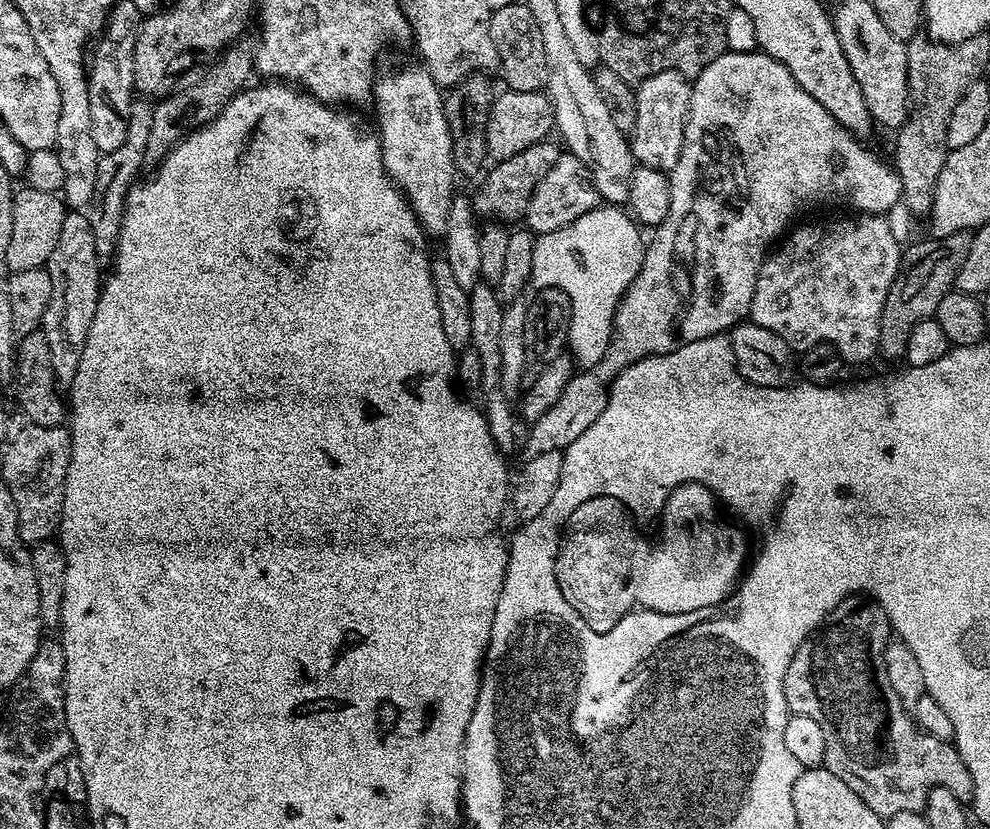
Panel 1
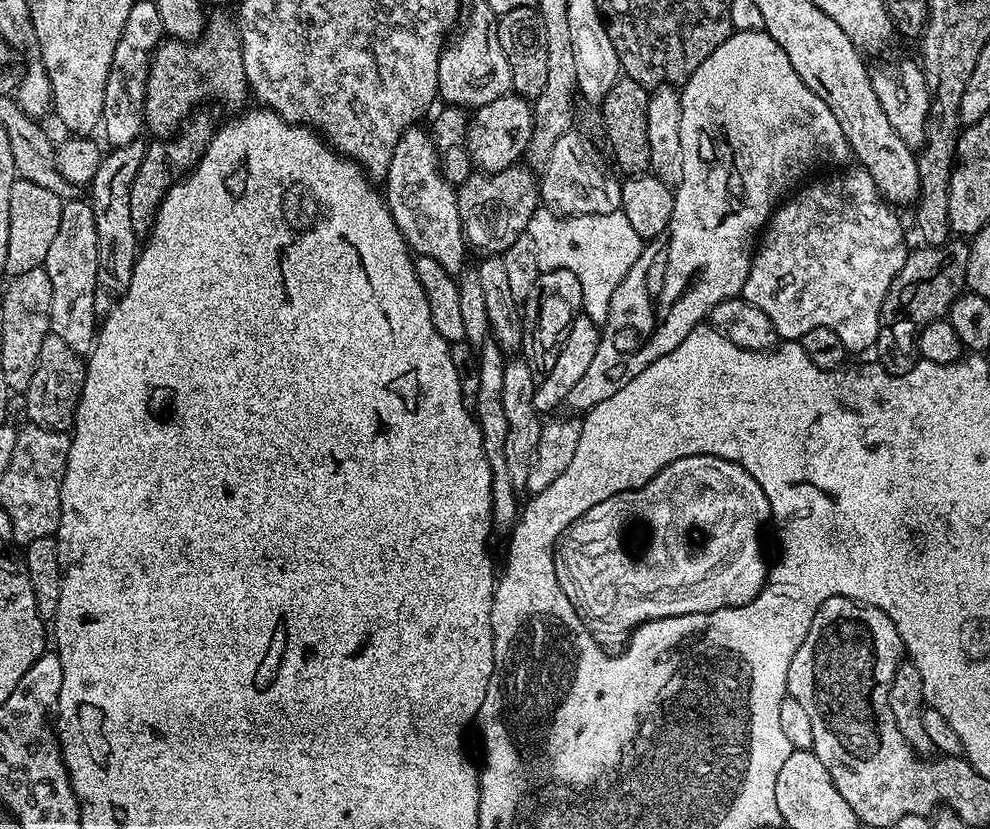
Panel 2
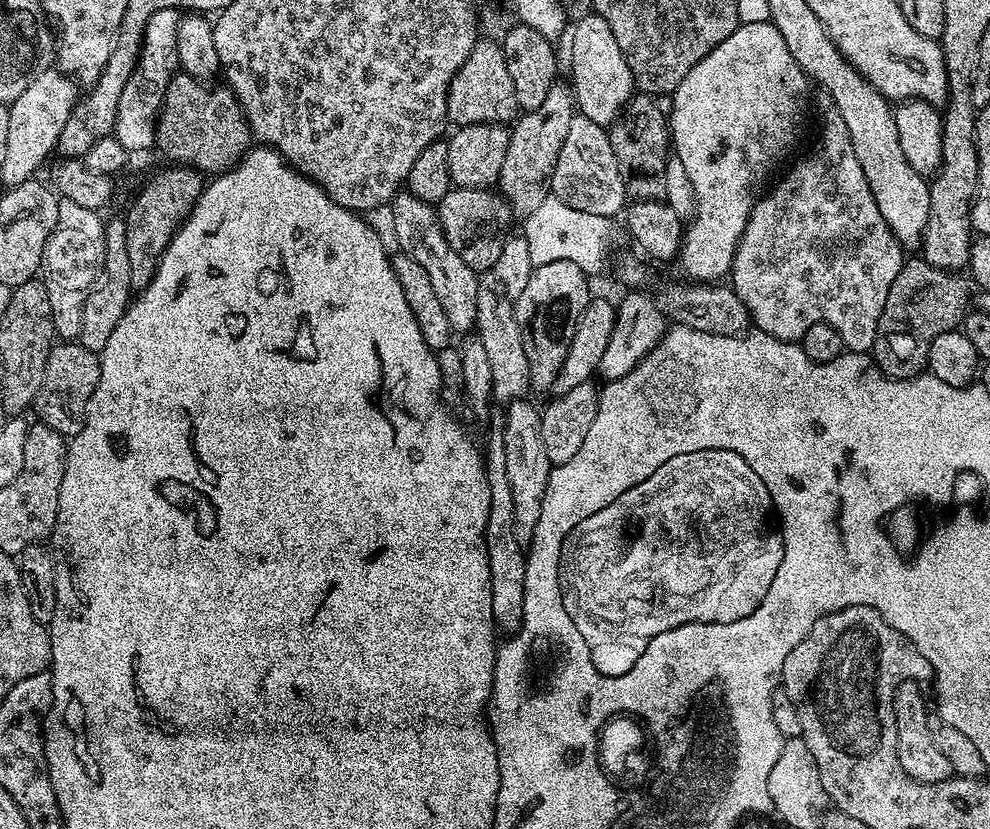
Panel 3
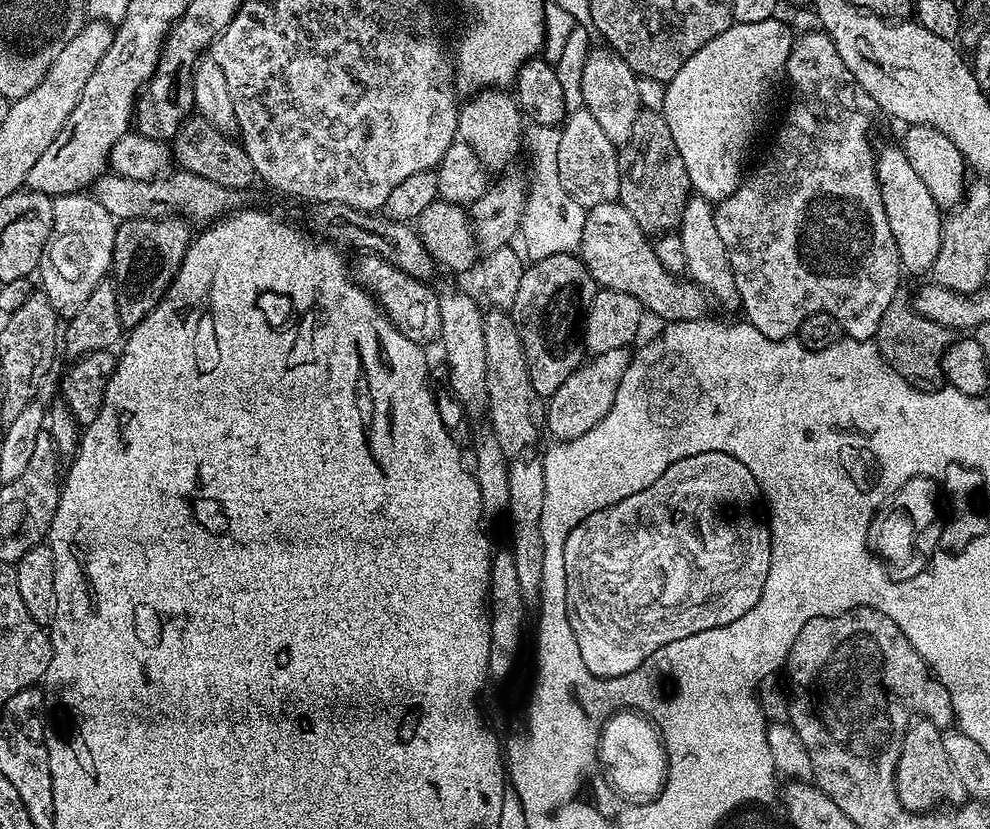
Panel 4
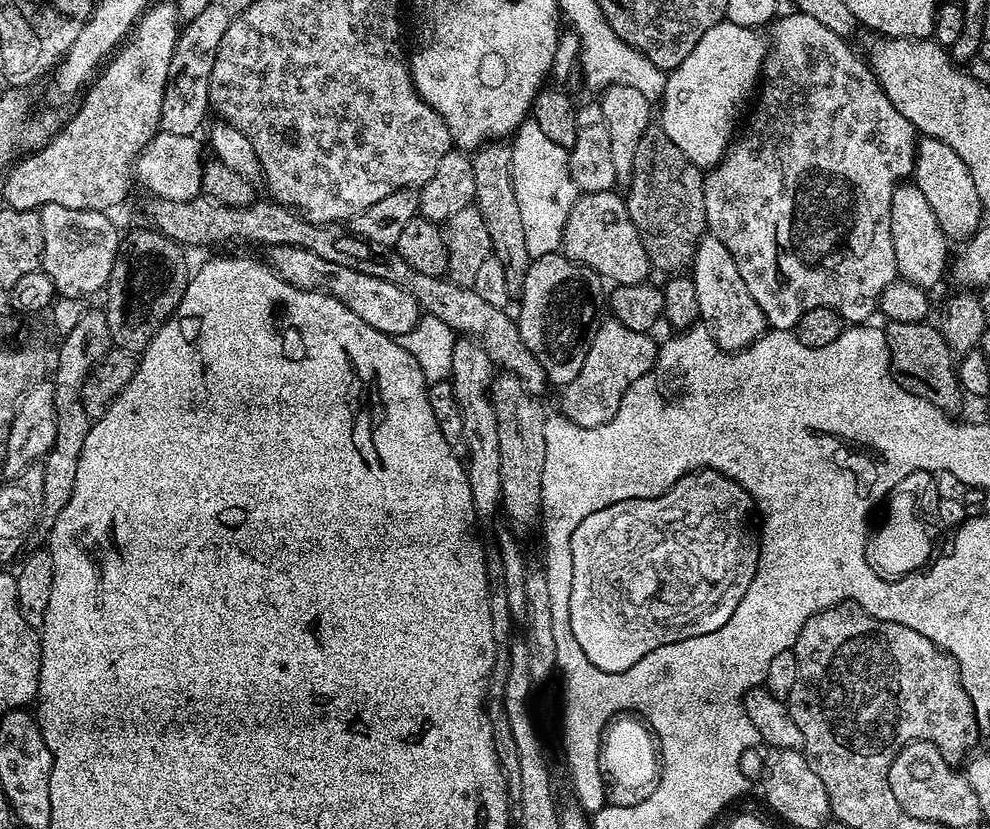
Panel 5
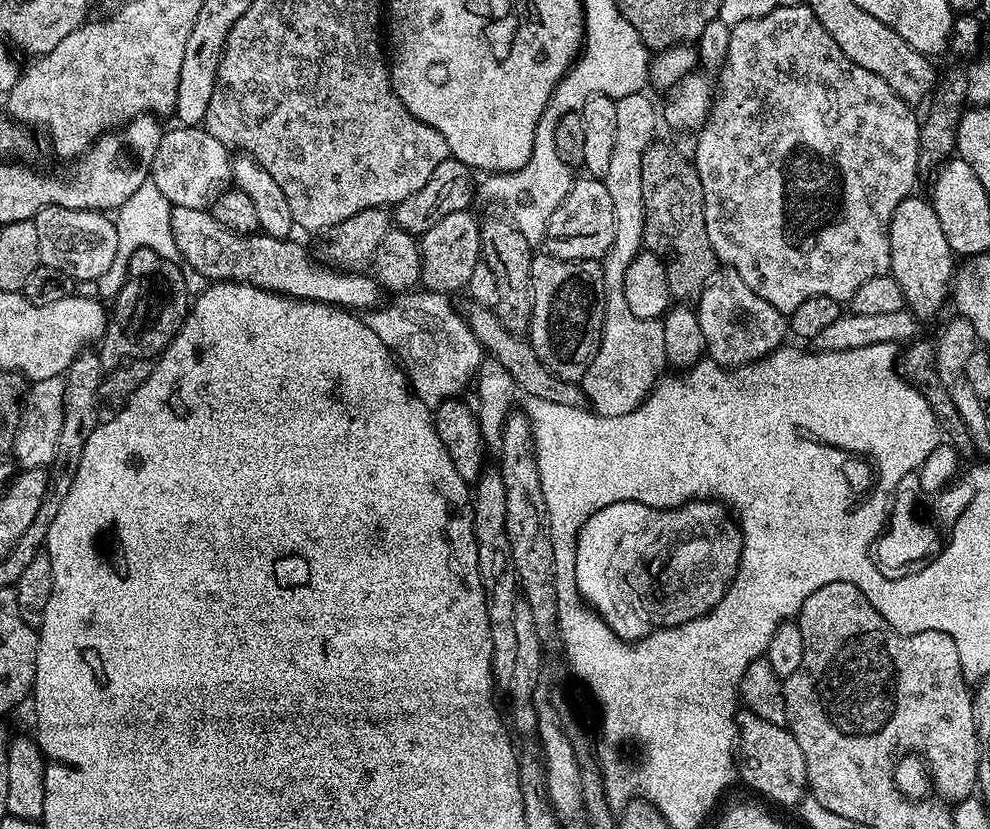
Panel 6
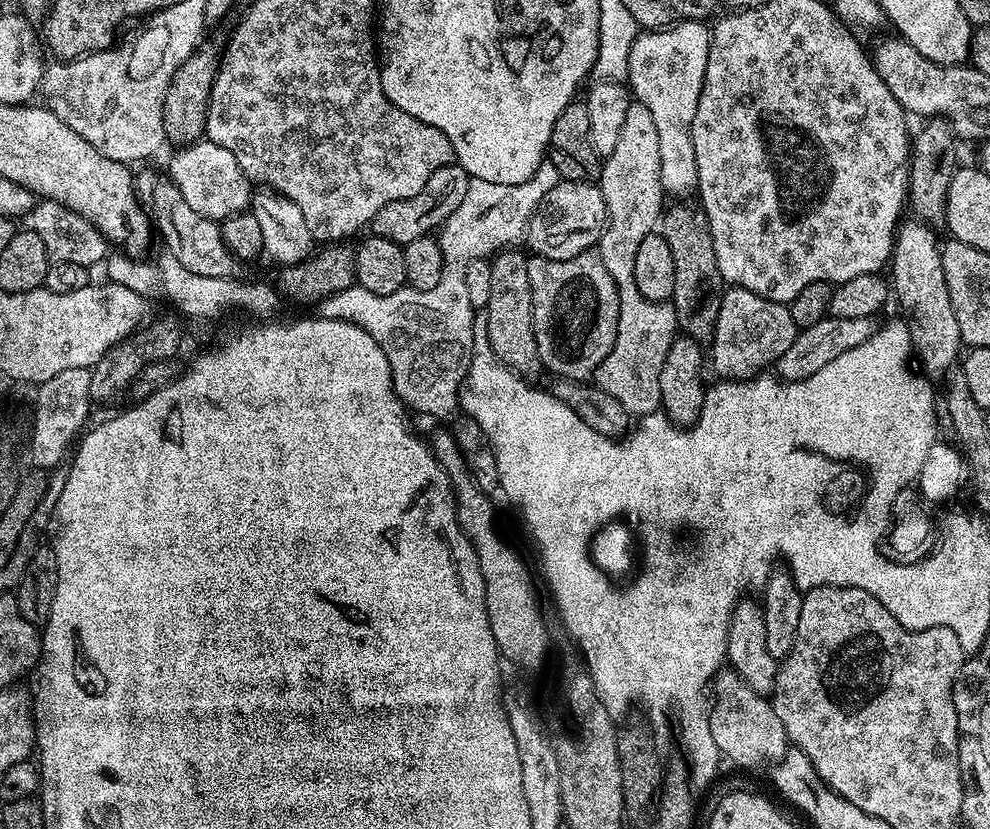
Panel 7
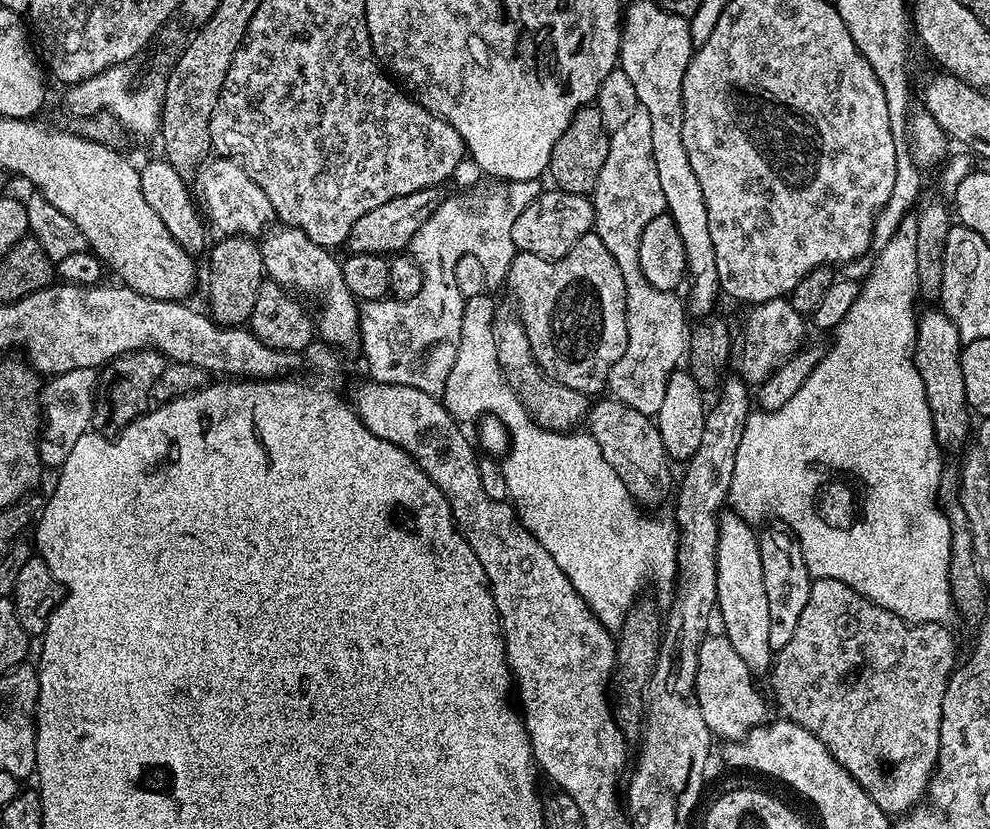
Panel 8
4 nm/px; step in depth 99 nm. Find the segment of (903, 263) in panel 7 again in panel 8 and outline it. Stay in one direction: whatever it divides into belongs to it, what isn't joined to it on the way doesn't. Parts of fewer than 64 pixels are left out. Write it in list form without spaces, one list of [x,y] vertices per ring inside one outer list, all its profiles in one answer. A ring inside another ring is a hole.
[[[943,310],[935,311],[919,313],[916,322],[916,353],[912,357],[922,378],[922,386],[926,386],[926,402],[930,406],[936,441],[945,453],[959,453],[969,443],[968,416],[970,417],[970,409],[966,402],[966,385],[962,382],[962,341],[958,334],[958,326],[950,322]]]

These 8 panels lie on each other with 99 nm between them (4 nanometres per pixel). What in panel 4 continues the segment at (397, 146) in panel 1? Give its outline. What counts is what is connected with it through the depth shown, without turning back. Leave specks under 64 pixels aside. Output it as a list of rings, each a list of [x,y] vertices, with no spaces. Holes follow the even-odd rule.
[[[448,288],[439,293],[442,310],[442,330],[439,347],[444,347],[444,360],[448,363],[448,382],[455,399],[464,407],[469,417],[482,417],[488,412],[488,394],[486,386],[486,349],[483,333],[485,313],[476,305],[476,300],[468,292],[459,292]]]

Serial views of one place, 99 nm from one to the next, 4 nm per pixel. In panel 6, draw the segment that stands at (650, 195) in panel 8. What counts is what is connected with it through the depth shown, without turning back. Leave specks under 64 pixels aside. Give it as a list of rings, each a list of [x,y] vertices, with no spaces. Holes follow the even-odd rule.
[[[647,91],[638,94],[626,94],[626,98],[616,101],[614,119],[618,121],[614,129],[614,154],[610,157],[610,170],[606,170],[603,176],[606,190],[610,190],[610,202],[614,202],[614,242],[610,250],[602,257],[604,270],[604,332],[600,335],[600,348],[594,354],[590,366],[586,370],[582,381],[582,396],[589,400],[591,411],[597,416],[621,416],[630,414],[641,402],[652,393],[656,381],[661,379],[666,368],[666,341],[662,330],[663,323],[660,320],[650,318],[638,318],[634,310],[626,303],[626,270],[630,262],[644,248],[644,223],[646,214],[643,213],[642,198],[642,158],[646,150],[651,147],[656,136],[656,120],[658,124],[658,108],[652,105]]]

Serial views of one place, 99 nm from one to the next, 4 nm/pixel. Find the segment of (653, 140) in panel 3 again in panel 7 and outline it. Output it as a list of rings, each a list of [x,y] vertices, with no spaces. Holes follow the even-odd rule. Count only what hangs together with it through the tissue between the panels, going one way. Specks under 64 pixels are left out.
[[[694,206],[669,208],[661,215],[660,233],[670,246],[674,259],[674,294],[670,303],[675,310],[679,331],[704,344],[711,341],[717,316],[722,311],[725,283],[721,278],[718,260],[714,255],[713,238],[703,211]]]

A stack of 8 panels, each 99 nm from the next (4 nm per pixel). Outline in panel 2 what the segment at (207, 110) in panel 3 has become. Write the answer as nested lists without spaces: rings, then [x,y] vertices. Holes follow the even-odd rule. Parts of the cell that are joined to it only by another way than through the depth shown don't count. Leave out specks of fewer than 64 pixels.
[[[224,12],[207,17],[199,40],[185,42],[168,38],[152,53],[144,95],[145,129],[152,131],[156,138],[175,136],[185,117],[199,109],[203,100],[217,100],[226,111],[232,112],[228,114],[243,113],[244,103],[250,100],[246,66],[242,66],[240,25]]]

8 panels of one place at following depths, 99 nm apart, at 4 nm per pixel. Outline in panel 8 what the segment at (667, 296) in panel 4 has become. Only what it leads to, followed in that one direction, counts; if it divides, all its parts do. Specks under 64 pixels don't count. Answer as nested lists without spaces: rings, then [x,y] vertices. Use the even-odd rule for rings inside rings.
[[[559,190],[541,191],[540,198],[530,202],[522,214],[514,221],[514,246],[517,252],[538,254],[547,260],[562,258],[587,232],[593,231],[596,222],[596,211],[588,196],[579,196]]]

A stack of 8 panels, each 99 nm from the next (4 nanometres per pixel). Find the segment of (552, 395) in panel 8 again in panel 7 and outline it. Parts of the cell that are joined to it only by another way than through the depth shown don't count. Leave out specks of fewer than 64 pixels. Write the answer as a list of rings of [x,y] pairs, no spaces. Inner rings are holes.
[[[509,246],[490,260],[490,302],[482,314],[486,318],[486,334],[496,357],[503,364],[525,378],[541,371],[538,342],[534,334],[534,306],[530,290],[528,256]]]

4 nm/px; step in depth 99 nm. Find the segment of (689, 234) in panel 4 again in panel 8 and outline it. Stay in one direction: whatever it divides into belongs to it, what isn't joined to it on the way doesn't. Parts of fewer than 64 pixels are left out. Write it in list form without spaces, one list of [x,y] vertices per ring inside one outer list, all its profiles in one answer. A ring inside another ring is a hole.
[[[781,298],[779,300],[767,300],[761,304],[751,305],[747,309],[748,312],[744,316],[744,325],[741,326],[740,342],[738,338],[738,347],[734,352],[734,366],[741,380],[749,386],[759,386],[785,363],[795,352],[800,351],[804,340],[804,324],[806,324],[805,317],[798,314],[798,310],[794,310],[794,306],[787,299]]]

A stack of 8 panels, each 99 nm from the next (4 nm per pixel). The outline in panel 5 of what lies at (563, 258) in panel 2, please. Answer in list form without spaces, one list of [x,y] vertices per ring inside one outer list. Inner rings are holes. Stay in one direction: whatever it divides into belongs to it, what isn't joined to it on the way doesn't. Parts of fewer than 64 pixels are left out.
[[[531,118],[524,121],[519,136],[520,140],[513,139],[510,144],[512,150],[510,174],[514,182],[514,198],[518,198],[518,211],[522,213],[522,230],[526,230],[528,255],[535,258],[561,251],[566,218],[570,218],[570,210],[574,210],[578,189],[568,165],[569,149],[558,146],[558,142],[550,142],[550,138],[546,138],[546,133],[542,131],[542,126],[538,126],[538,122]]]

